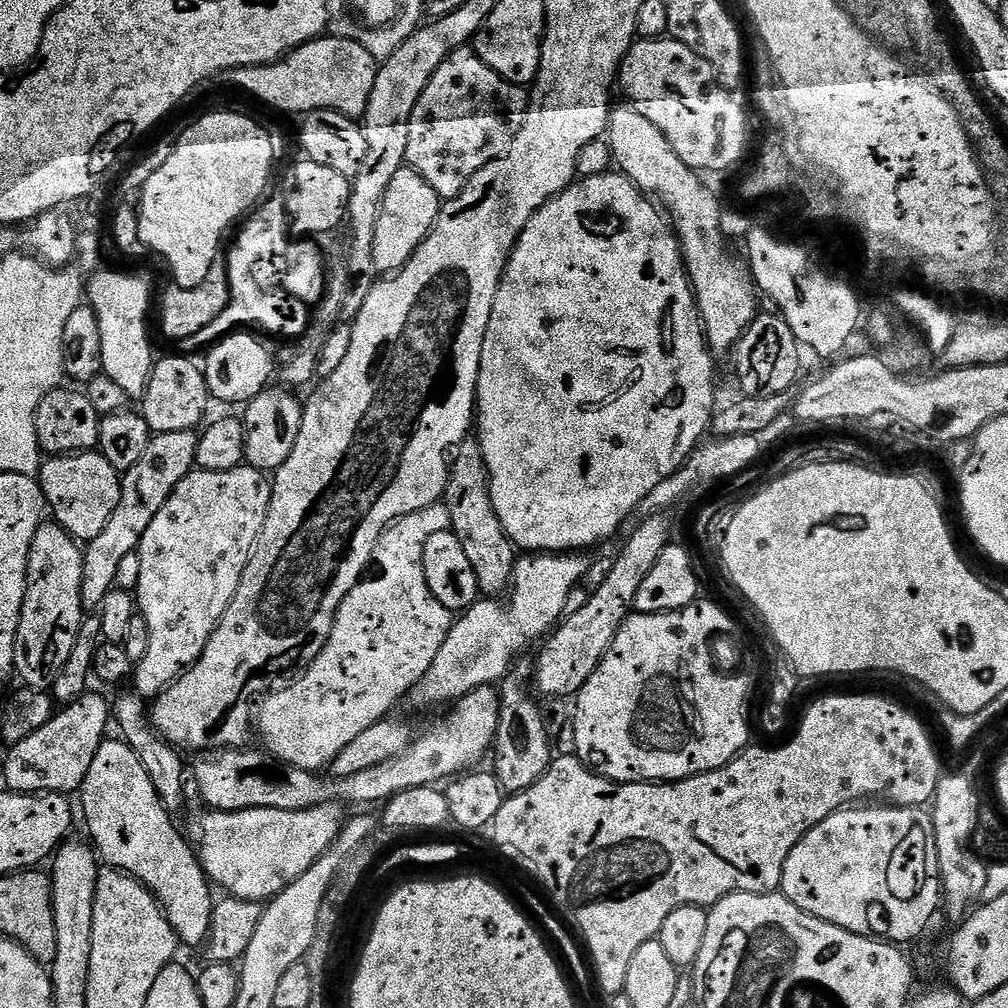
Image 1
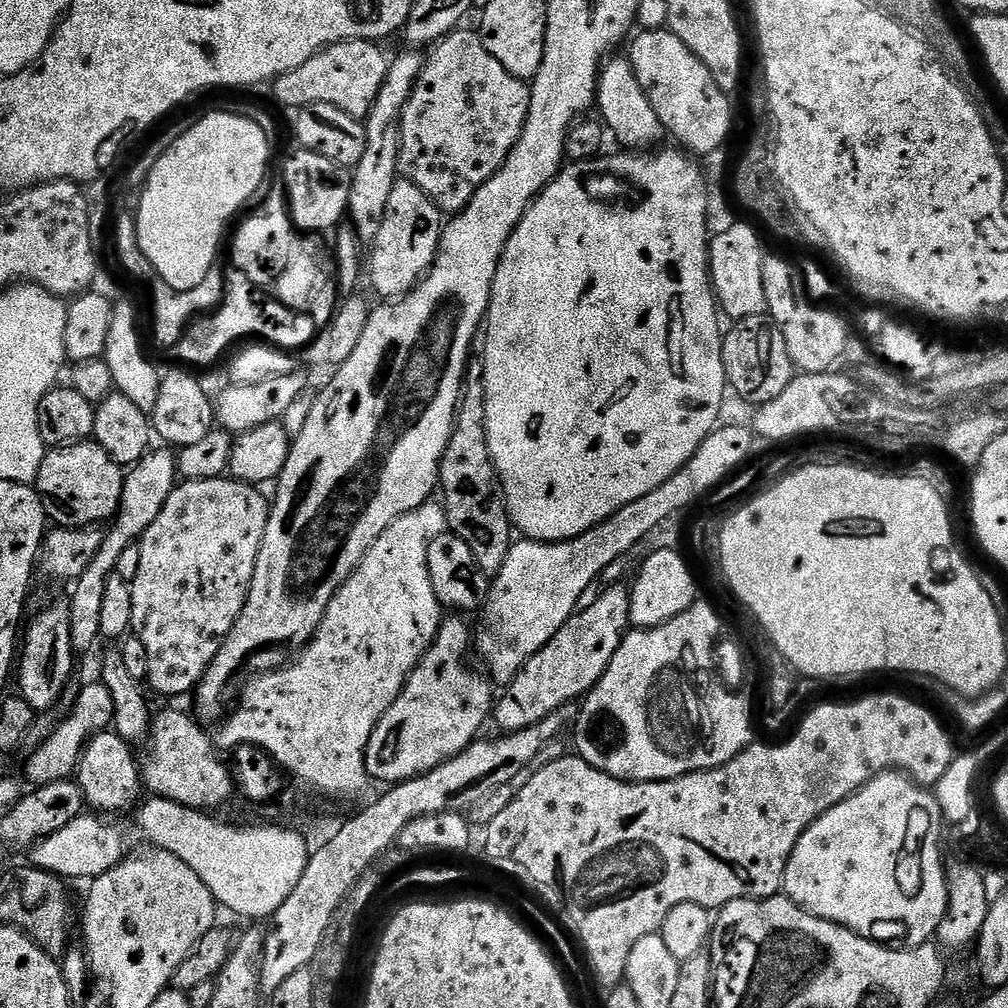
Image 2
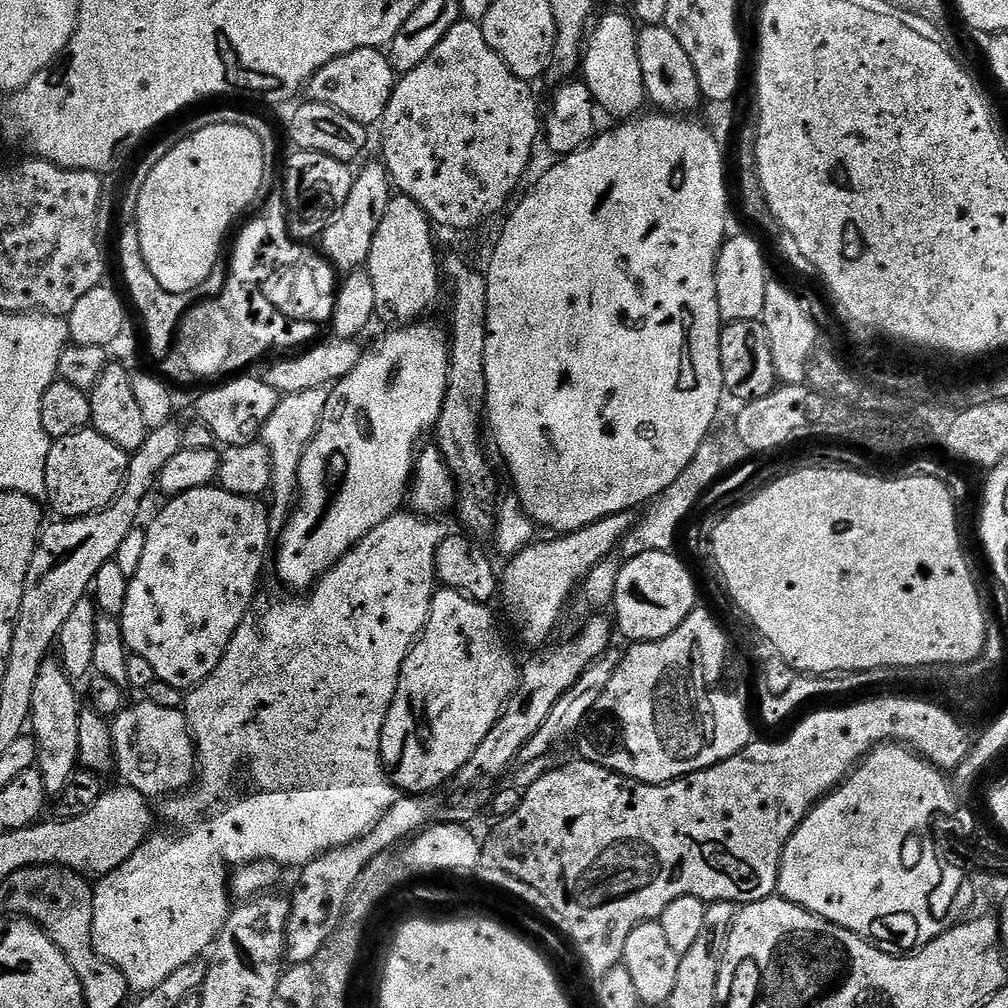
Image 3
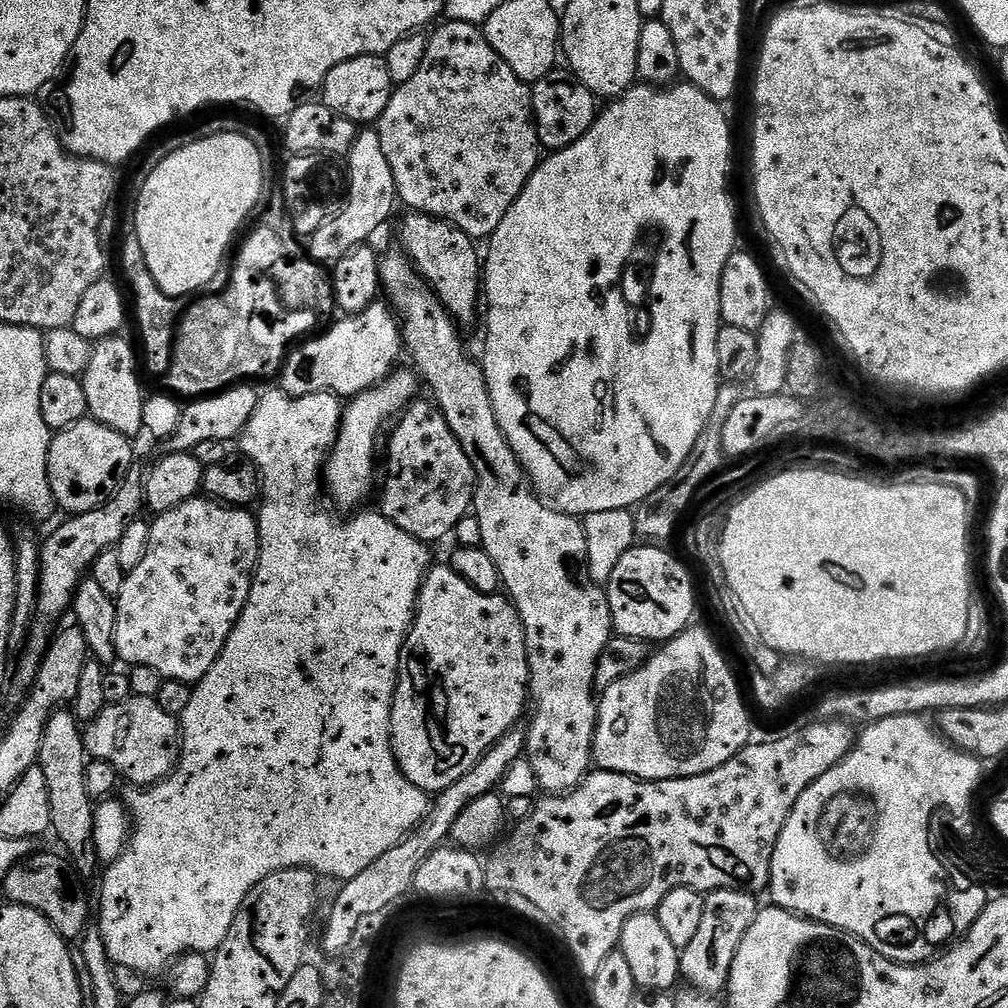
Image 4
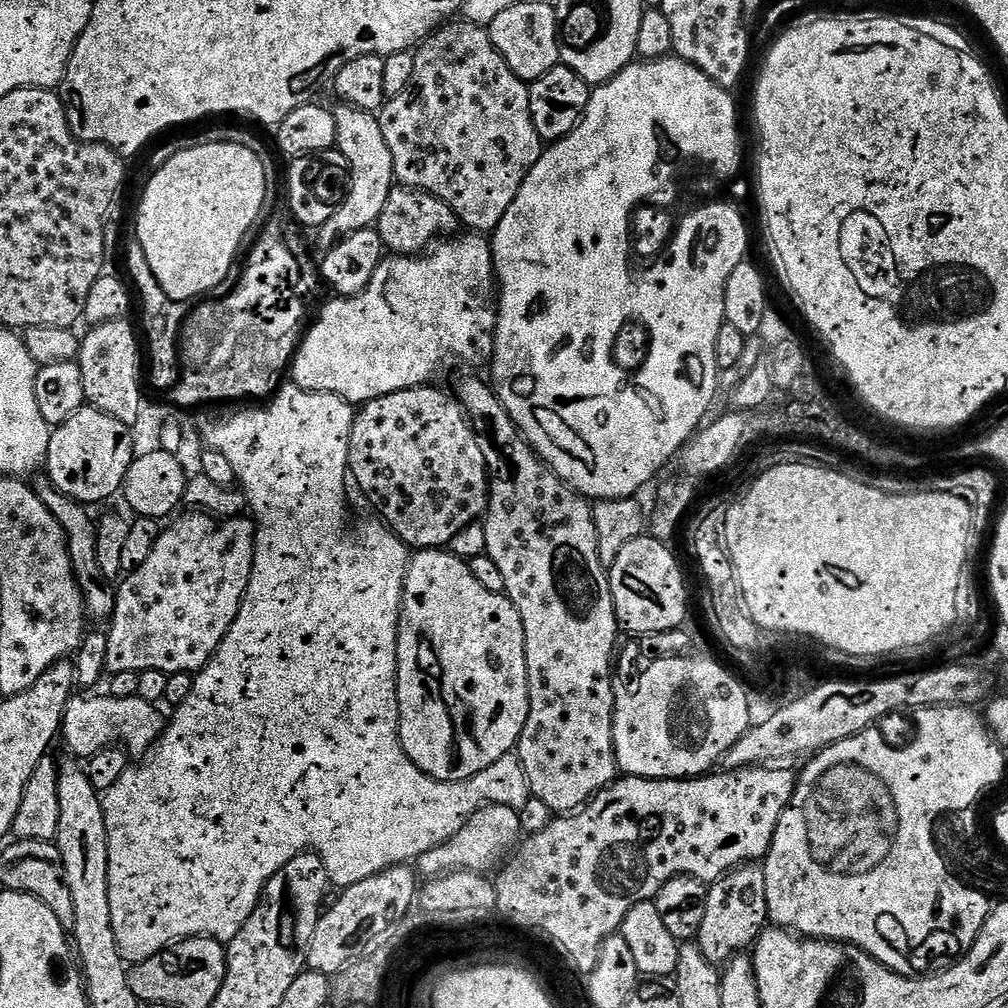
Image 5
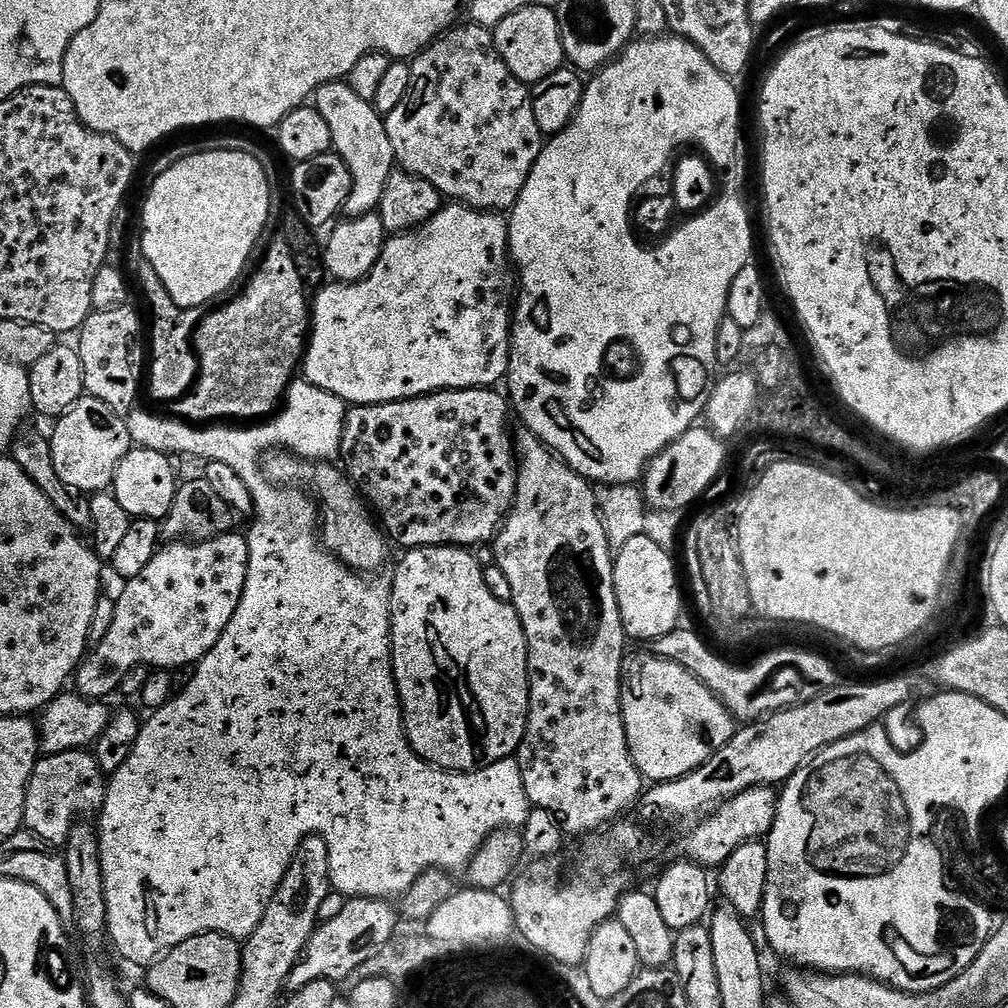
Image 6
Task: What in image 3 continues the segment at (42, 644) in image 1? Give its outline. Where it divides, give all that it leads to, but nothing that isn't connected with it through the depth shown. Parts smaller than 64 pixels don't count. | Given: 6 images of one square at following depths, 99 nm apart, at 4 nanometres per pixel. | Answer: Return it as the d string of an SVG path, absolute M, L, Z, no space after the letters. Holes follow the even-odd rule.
M49 658L42 662L42 670L38 674L38 682L34 682L34 702L32 703L32 719L30 732L40 749L37 765L42 774L42 782L46 786L49 797L56 798L72 783L80 762L78 754L78 722L82 705L76 697L77 685L71 676L64 671L59 659Z

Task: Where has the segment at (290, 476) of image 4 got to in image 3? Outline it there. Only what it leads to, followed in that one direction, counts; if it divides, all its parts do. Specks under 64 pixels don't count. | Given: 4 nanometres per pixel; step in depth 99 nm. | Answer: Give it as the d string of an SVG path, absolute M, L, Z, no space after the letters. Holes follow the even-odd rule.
M315 388L314 390L302 390L301 392L289 392L278 402L274 414L266 422L262 433L262 442L266 450L272 455L272 486L270 497L270 511L268 514L268 531L279 534L284 530L290 513L298 499L300 483L296 475L302 462L302 454L308 448L308 443L314 438L316 427L320 424L322 414L326 410L328 401L328 388ZM397 514L390 517L386 522L382 522L382 526L378 526L370 534L366 534L366 538L356 540L355 543L349 547L348 552L339 557L329 567L326 575L321 576L316 581L315 588L311 589L303 598L292 598L296 600L280 600L277 604L272 604L269 608L264 608L260 613L257 611L255 614L250 614L242 622L242 626L238 626L238 630L234 634L234 638L230 642L230 646L226 650L226 654L222 654L222 662L218 662L218 666L214 671L206 677L205 680L200 683L197 688L191 689L187 693L188 701L182 704L182 711L185 716L188 717L188 731L192 734L192 742L196 746L196 763L198 765L198 771L195 781L191 788L163 801L164 804L164 816L170 823L176 824L177 832L173 836L159 836L159 834L153 834L144 841L144 845L138 849L135 854L131 856L126 862L122 862L122 866L118 866L110 874L99 877L95 881L94 891L92 897L94 898L94 950L101 958L106 962L110 962L118 970L122 970L122 974L126 974L126 982L129 989L133 993L143 994L154 990L158 986L162 986L162 982L166 982L166 978L170 978L170 974L174 974L174 970L178 970L182 966L199 961L200 956L204 951L211 949L216 943L216 937L219 936L220 931L224 929L224 924L228 920L228 913L230 911L230 903L228 904L228 896L230 900L230 868L228 872L228 864L231 866L243 866L246 864L255 864L262 860L268 860L271 864L279 864L281 866L287 866L296 868L295 870L303 869L305 864L314 862L322 854L326 854L334 850L335 848L342 848L347 844L353 844L356 840L361 840L362 837L367 835L372 828L376 827L376 824L384 817L384 815L394 806L398 799L398 789L392 785L392 780L388 776L387 770L384 768L384 763L380 757L380 743L382 742L382 726L386 722L386 714L390 710L392 705L392 699L396 693L396 687L400 681L400 671L404 665L404 659L410 654L412 645L420 639L420 633L423 632L426 622L428 621L428 615L430 614L430 606L432 605L432 595L438 590L438 581L436 579L436 551L438 546L442 546L446 535L446 529L440 525L441 521L436 518L425 518L415 514Z

